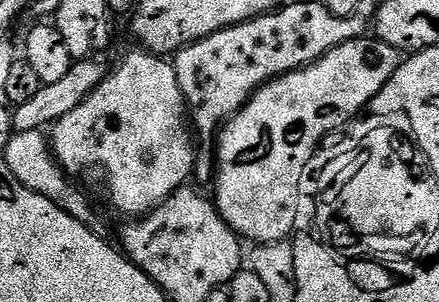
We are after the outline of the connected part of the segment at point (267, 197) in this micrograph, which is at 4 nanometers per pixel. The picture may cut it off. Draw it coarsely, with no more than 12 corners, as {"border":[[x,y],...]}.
{"border":[[348,40],[264,83],[215,139],[215,206],[288,240],[325,131],[402,52]]}

